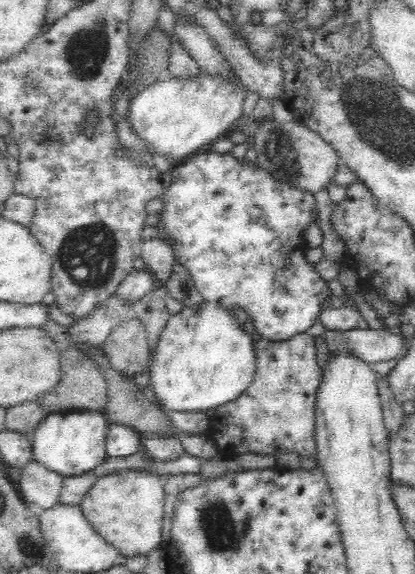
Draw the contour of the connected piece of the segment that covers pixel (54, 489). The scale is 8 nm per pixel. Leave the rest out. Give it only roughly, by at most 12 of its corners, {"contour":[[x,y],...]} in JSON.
{"contour":[[33,459],[17,485],[25,504],[59,504],[62,476]]}

